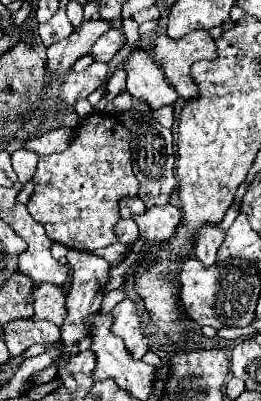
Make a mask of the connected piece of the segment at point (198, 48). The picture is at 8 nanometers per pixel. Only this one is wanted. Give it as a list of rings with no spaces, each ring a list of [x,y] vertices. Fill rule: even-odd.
[[[193,31],[181,39],[157,35],[155,39],[151,39],[147,51],[161,65],[169,83],[183,99],[197,95],[197,89],[189,77],[189,67],[195,61],[217,57],[215,43],[207,31]]]

